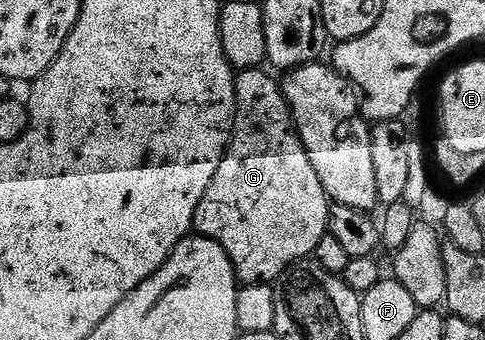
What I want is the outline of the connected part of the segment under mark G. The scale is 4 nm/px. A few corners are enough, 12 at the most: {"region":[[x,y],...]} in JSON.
{"region":[[266,69],[235,132],[194,229],[235,277],[310,259],[332,203]]}

